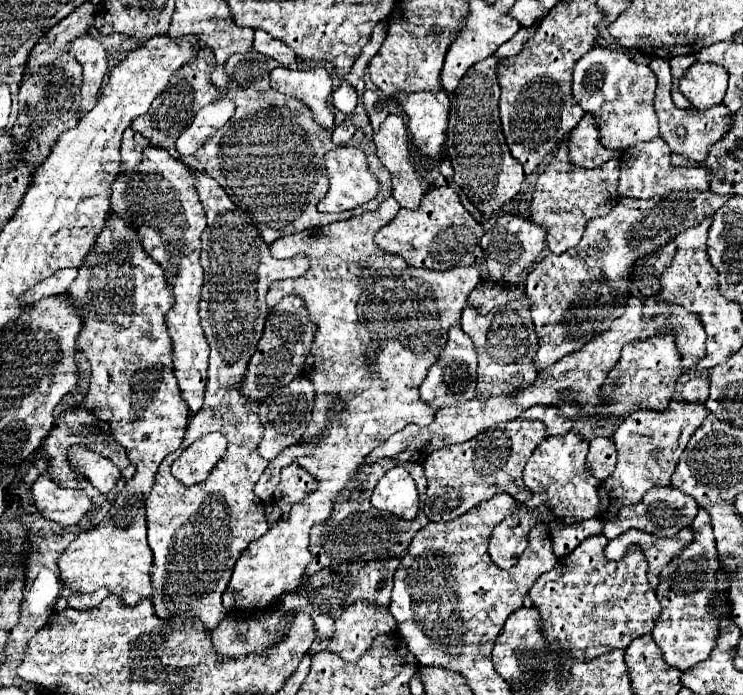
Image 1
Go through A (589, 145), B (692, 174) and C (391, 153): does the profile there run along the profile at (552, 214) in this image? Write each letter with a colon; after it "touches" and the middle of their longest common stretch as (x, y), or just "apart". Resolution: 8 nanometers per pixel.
A: touches (584, 167)
B: touches (618, 177)
C: apart

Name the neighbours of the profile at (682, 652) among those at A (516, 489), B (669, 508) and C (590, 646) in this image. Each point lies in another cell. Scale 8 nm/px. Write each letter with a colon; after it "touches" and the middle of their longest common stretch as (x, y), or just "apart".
A: apart
B: touches (694, 517)
C: touches (660, 610)

